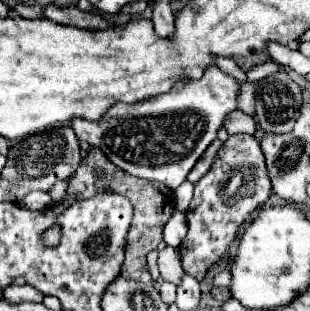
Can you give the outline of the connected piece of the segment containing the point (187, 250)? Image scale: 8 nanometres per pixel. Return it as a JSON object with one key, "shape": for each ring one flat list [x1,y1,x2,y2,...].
{"shape":[[233,135,217,151,213,167,195,185,195,195,187,209,189,233,179,245,181,263,185,273,201,281,207,269,221,259,221,255,233,243,239,227,253,215,255,209,263,207,271,195,271,181,265,169,265,157,251,135]]}

